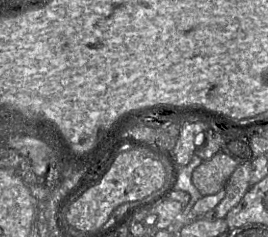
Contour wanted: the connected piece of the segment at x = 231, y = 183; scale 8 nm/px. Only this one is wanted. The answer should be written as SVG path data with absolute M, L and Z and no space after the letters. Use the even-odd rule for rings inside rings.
M251 163L238 164L225 185L225 196L212 210L203 215L208 221L224 219L227 213L233 209L244 197L250 188Z

